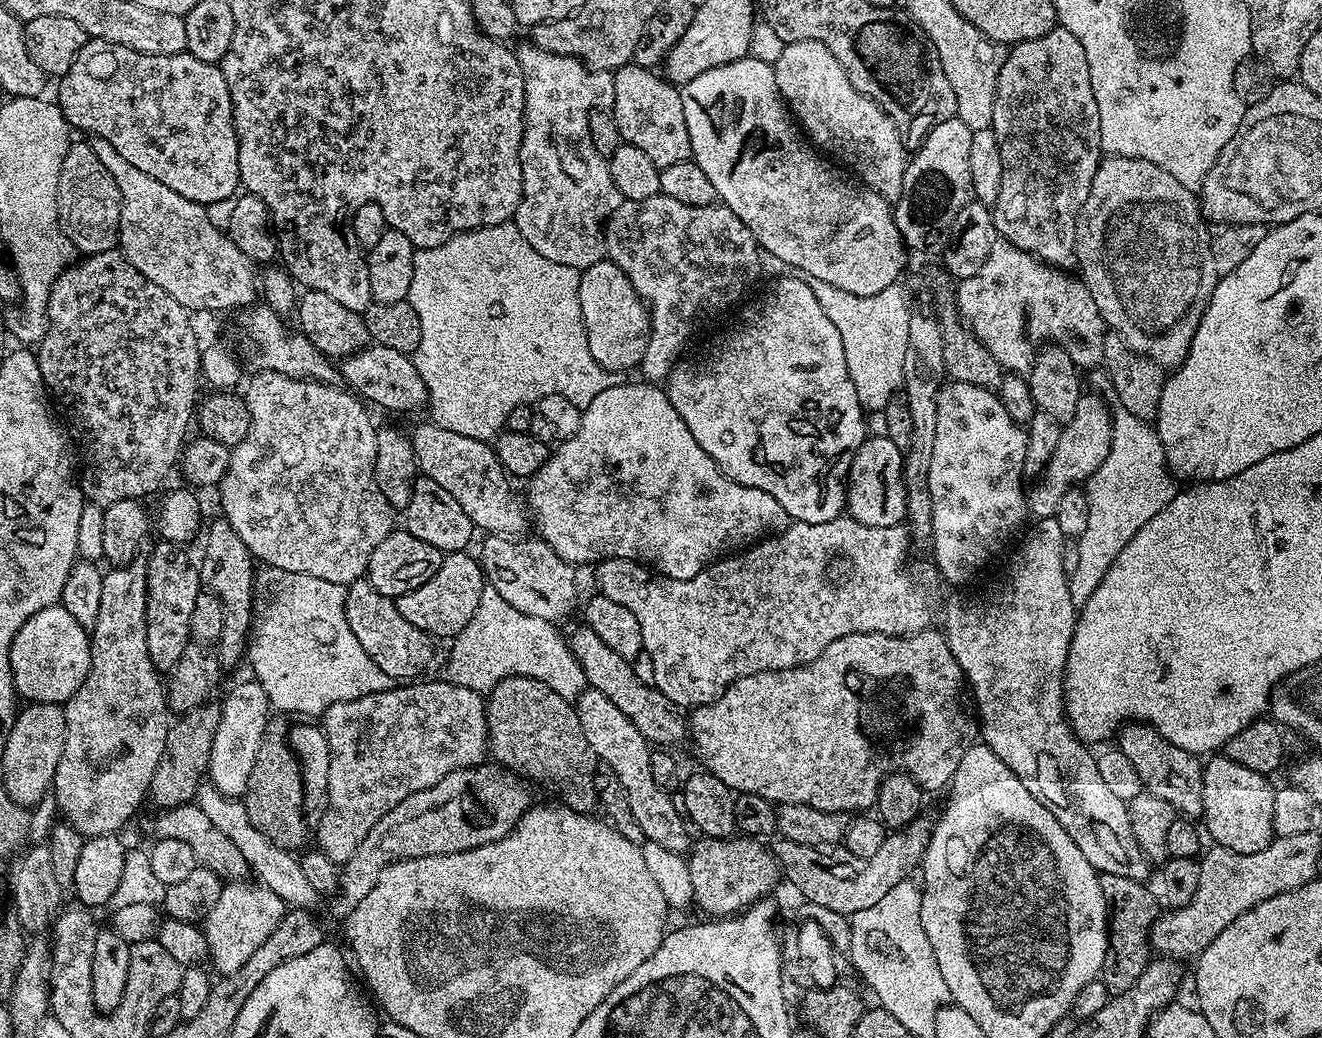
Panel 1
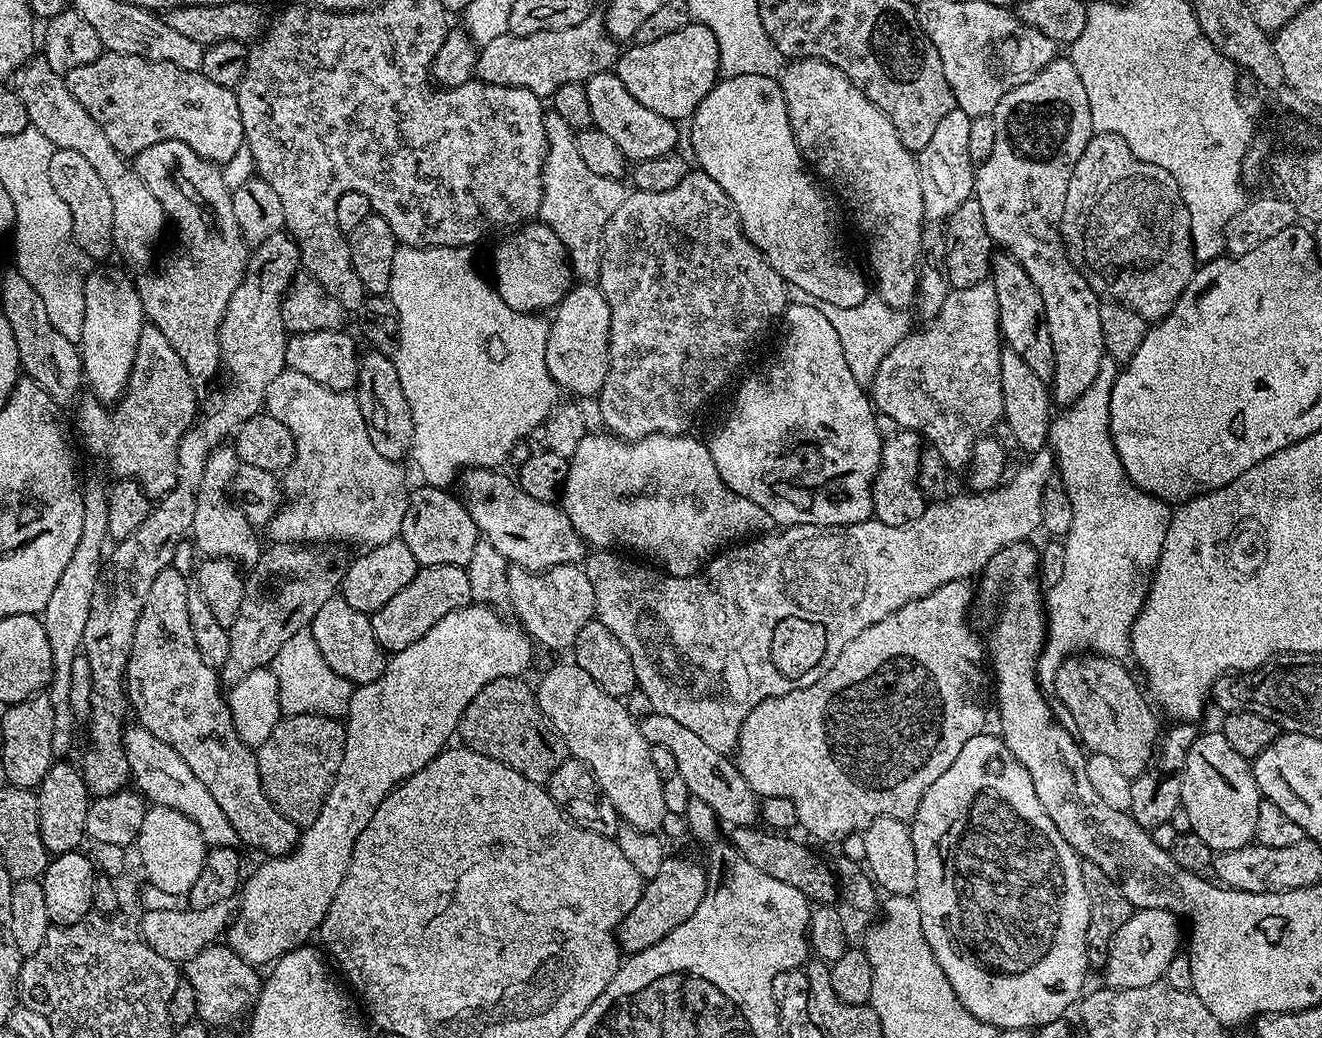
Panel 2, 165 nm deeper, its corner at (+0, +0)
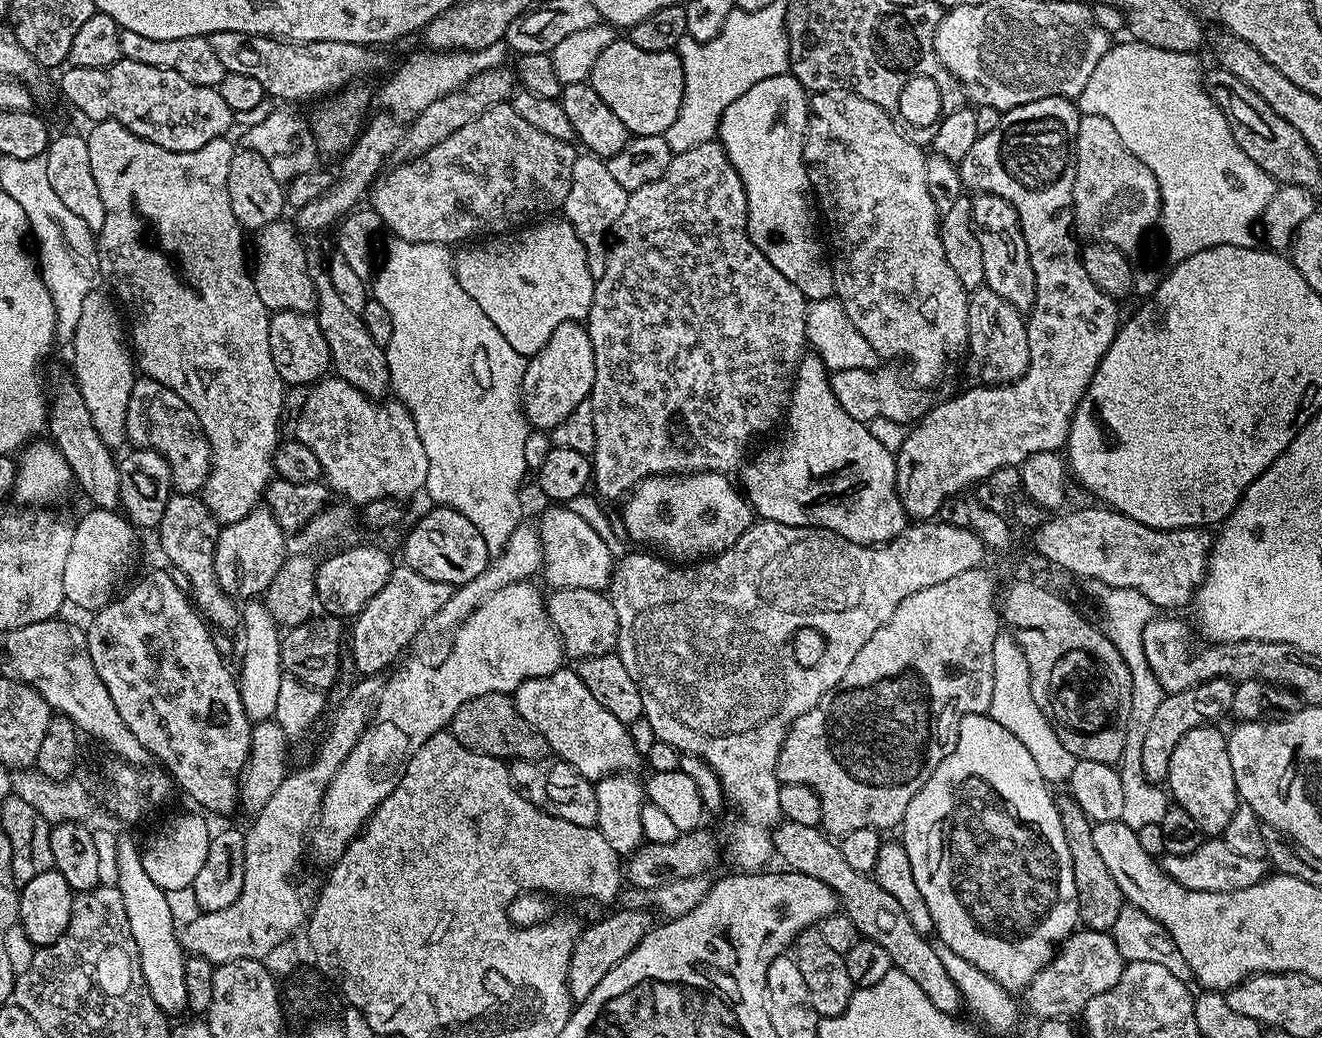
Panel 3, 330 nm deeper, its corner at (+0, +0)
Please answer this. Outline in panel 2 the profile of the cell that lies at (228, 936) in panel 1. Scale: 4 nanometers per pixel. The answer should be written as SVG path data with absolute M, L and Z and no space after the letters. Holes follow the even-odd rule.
M471 603L442 618L418 642L395 653L385 663L384 672L369 684L359 685L348 700L344 724L344 752L334 768L334 779L312 825L305 827L296 841L294 854L265 859L264 865L245 879L239 893L240 909L235 909L228 926L226 943L246 962L257 966L271 965L286 952L301 947L308 935L319 929L324 915L342 886L342 878L350 866L352 851L374 810L397 784L409 780L440 752L449 747L451 736L457 735L460 719L470 706L474 694L499 676L520 676L532 664L533 641L519 623L503 620L497 609Z

